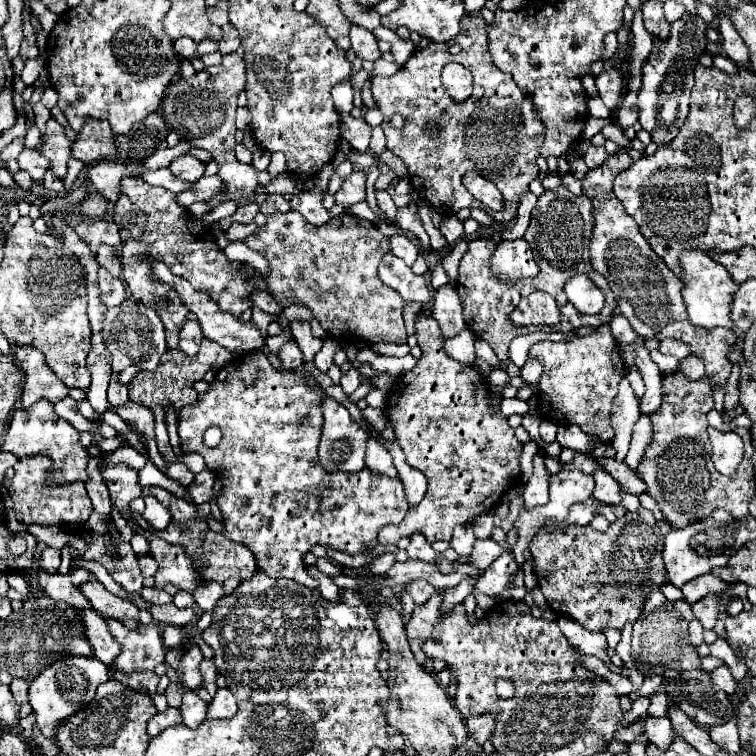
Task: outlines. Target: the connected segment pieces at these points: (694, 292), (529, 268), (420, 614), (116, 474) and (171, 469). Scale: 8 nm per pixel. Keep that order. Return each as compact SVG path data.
M684 250L680 254L680 280L684 284L682 298L686 304L690 324L696 324L702 328L714 328L714 326L732 328L734 326L730 322L728 312L730 312L730 300L734 292L738 290L738 286L732 284L730 274L726 272L726 268L722 268L722 264L710 260L710 256L706 256L702 250Z
M524 238L500 240L490 256L490 274L500 280L524 280L538 276L540 268L532 258L532 250Z
M436 590L426 604L414 608L410 620L406 622L408 642L410 642L410 648L412 648L414 658L416 658L418 664L424 664L424 660L426 660L426 656L422 656L422 648L420 646L422 646L422 642L426 642L426 638L432 632L432 626L438 620L436 614L440 614L442 598L444 598L444 590Z
M102 462L102 478L106 480L106 486L110 490L112 502L118 506L118 510L122 512L130 500L138 498L142 488L138 484L138 474L136 470L132 470L126 464L118 464L118 466L108 466Z
M166 462L166 472L164 472L168 478L172 478L172 480L176 480L178 484L182 484L182 486L188 486L190 482L192 482L192 478L194 478L194 474L186 468L186 464L182 464L182 462Z

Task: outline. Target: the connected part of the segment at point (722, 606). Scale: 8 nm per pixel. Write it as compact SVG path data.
M732 584L732 588L728 592L718 594L718 598L716 596L706 596L706 598L698 600L696 604L692 604L694 618L700 620L704 628L714 628L716 616L720 612L726 612L726 606L734 596L740 596L744 600L746 598L746 584Z

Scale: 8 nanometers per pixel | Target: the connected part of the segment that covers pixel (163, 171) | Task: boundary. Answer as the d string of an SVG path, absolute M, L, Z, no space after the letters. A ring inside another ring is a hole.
M161 168L158 170L144 170L138 178L146 180L148 184L154 184L154 186L164 186L164 188L170 188L172 192L182 192L186 190L190 184L188 182L182 182L178 180L169 168Z

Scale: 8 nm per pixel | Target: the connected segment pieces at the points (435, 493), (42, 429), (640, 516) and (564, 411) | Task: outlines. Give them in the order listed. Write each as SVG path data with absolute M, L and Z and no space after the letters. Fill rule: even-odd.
M426 312L426 316L416 316L416 336L418 336L418 346L422 348L422 356L420 356L416 368L412 368L410 372L400 374L400 376L396 378L396 382L392 384L392 388L390 388L390 392L388 392L388 400L386 400L386 416L388 416L388 420L390 420L390 424L392 424L394 432L396 432L396 438L398 438L400 448L404 450L406 462L408 462L412 468L420 470L420 472L426 476L426 480L428 480L428 490L426 490L426 494L424 494L424 500L422 500L420 504L416 504L416 506L410 506L406 518L402 520L402 524L400 524L398 528L400 528L400 532L402 532L402 538L404 538L404 536L412 536L414 532L422 532L422 534L426 536L426 540L432 544L432 542L436 542L436 540L450 540L454 526L458 526L458 524L472 524L480 514L494 510L494 506L500 502L500 498L502 498L514 484L520 482L520 454L522 454L522 444L516 440L514 430L508 426L508 418L502 416L498 408L496 408L494 412L488 410L490 392L488 392L488 386L486 386L484 378L474 370L474 366L460 364L460 362L456 362L456 360L450 360L450 358L444 354L444 350L442 350L444 340L442 340L440 328L438 328L436 320L434 320L432 316L428 316L428 312Z
M38 402L32 404L28 410L14 410L10 428L2 442L4 452L12 452L16 456L34 456L44 454L54 460L54 474L50 474L48 484L58 482L74 482L74 480L86 480L86 460L88 452L78 442L78 430L54 414L54 408L50 402Z
M638 508L630 514L626 522L618 520L610 524L606 532L598 532L592 526L570 526L566 532L538 532L530 542L530 552L534 558L534 574L538 576L538 586L548 602L548 606L558 614L576 620L582 628L590 632L606 632L608 628L622 630L624 624L634 624L644 608L646 586L662 586L666 582L666 568L662 560L662 532L650 510Z
M602 324L588 336L572 342L536 342L532 344L528 356L544 366L538 384L540 418L554 420L558 424L578 424L584 432L594 434L604 442L614 438L610 408L618 392L618 382L622 380L622 374L626 374L626 366L608 324Z

